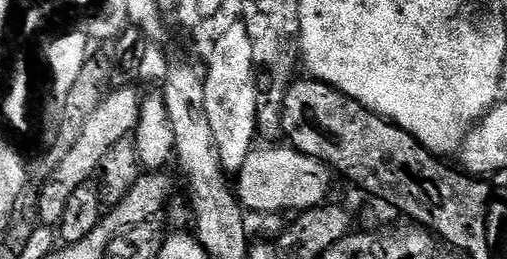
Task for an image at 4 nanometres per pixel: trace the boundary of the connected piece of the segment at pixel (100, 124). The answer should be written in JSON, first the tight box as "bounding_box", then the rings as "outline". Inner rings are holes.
{"bounding_box":[39,85,144,228],"outline":[[[134,85],[112,89],[106,98],[101,100],[101,104],[97,104],[93,116],[89,116],[85,128],[81,128],[81,136],[77,140],[77,144],[73,144],[73,148],[69,148],[65,160],[54,163],[51,175],[39,186],[39,220],[42,225],[48,228],[58,227],[61,216],[65,216],[65,204],[69,204],[69,196],[73,196],[76,188],[81,188],[81,184],[92,181],[99,173],[99,165],[105,156],[105,152],[109,152],[109,148],[113,148],[113,144],[117,144],[117,140],[134,135],[136,127],[139,125],[139,114],[142,112],[144,95],[139,95],[138,89]]]}

